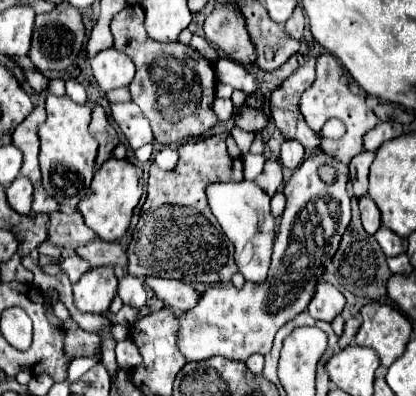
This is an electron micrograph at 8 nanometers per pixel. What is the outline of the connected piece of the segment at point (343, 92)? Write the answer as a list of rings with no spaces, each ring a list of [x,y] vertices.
[[[325,53],[325,55],[319,55],[317,57],[317,79],[315,83],[303,93],[301,97],[301,113],[307,121],[307,125],[313,129],[313,131],[321,131],[323,125],[329,121],[329,119],[339,119],[343,121],[345,125],[345,135],[341,139],[327,139],[323,137],[321,141],[321,149],[331,155],[335,161],[341,161],[341,163],[349,163],[351,157],[355,157],[357,153],[363,151],[363,135],[373,129],[379,119],[375,117],[373,111],[367,109],[365,105],[365,99],[359,97],[359,95],[353,95],[349,91],[349,79],[345,75],[345,69],[339,65],[339,61]]]

